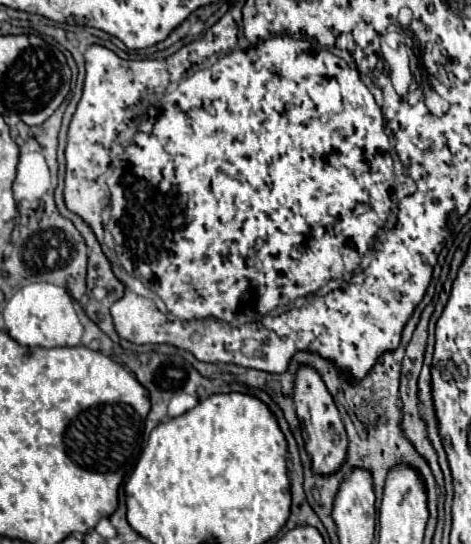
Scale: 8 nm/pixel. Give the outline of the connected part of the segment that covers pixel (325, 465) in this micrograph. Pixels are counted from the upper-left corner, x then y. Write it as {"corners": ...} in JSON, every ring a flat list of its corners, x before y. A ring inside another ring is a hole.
{"corners":[[301,368,297,372,297,386,295,386,295,410,301,422,301,432,303,432,303,440,305,440,305,450,311,458,311,468,313,472,317,472,319,476,333,476,337,474,345,460,347,460,347,434,341,422,341,416,337,412,337,406,333,404,331,394,327,392,321,376,313,370,313,368],[329,428,335,428,339,434,339,444,333,444,331,432]]}

